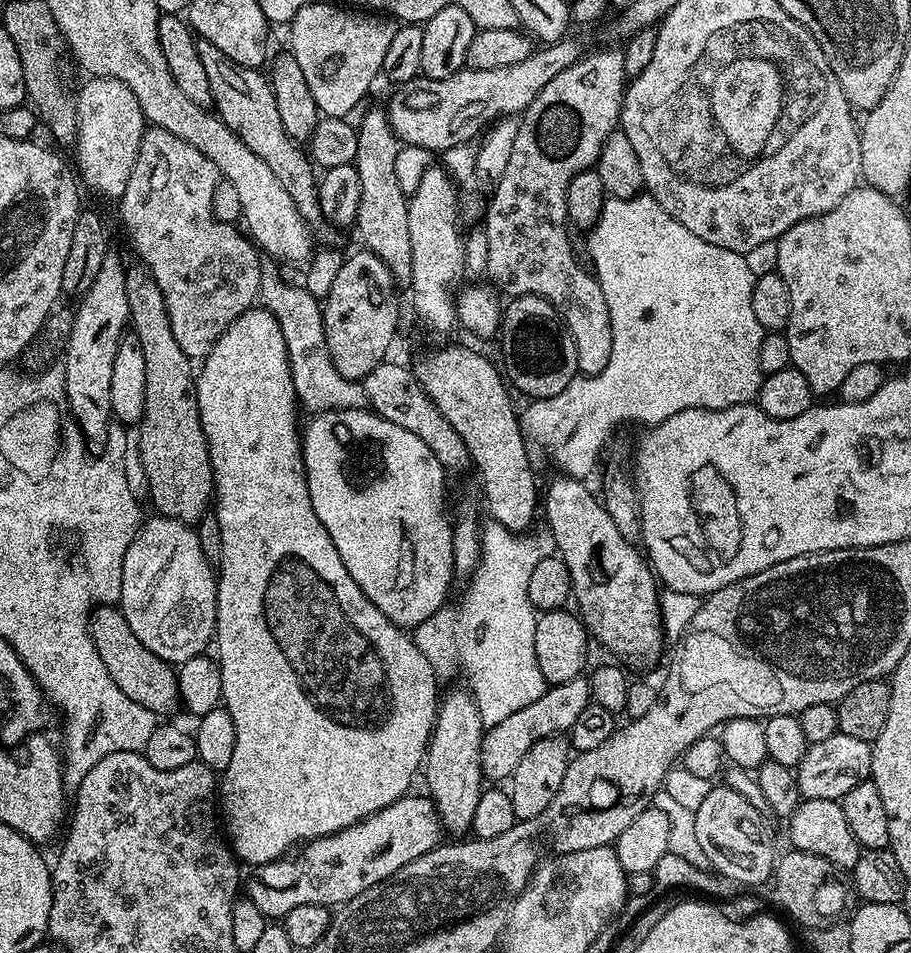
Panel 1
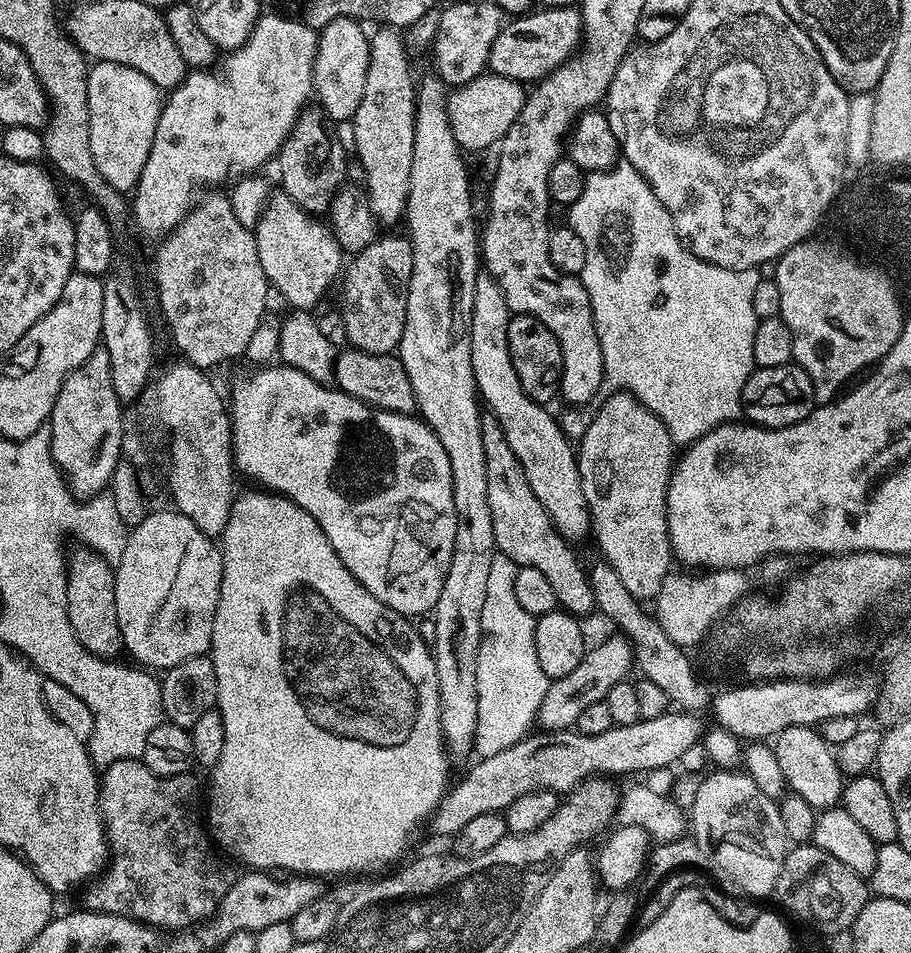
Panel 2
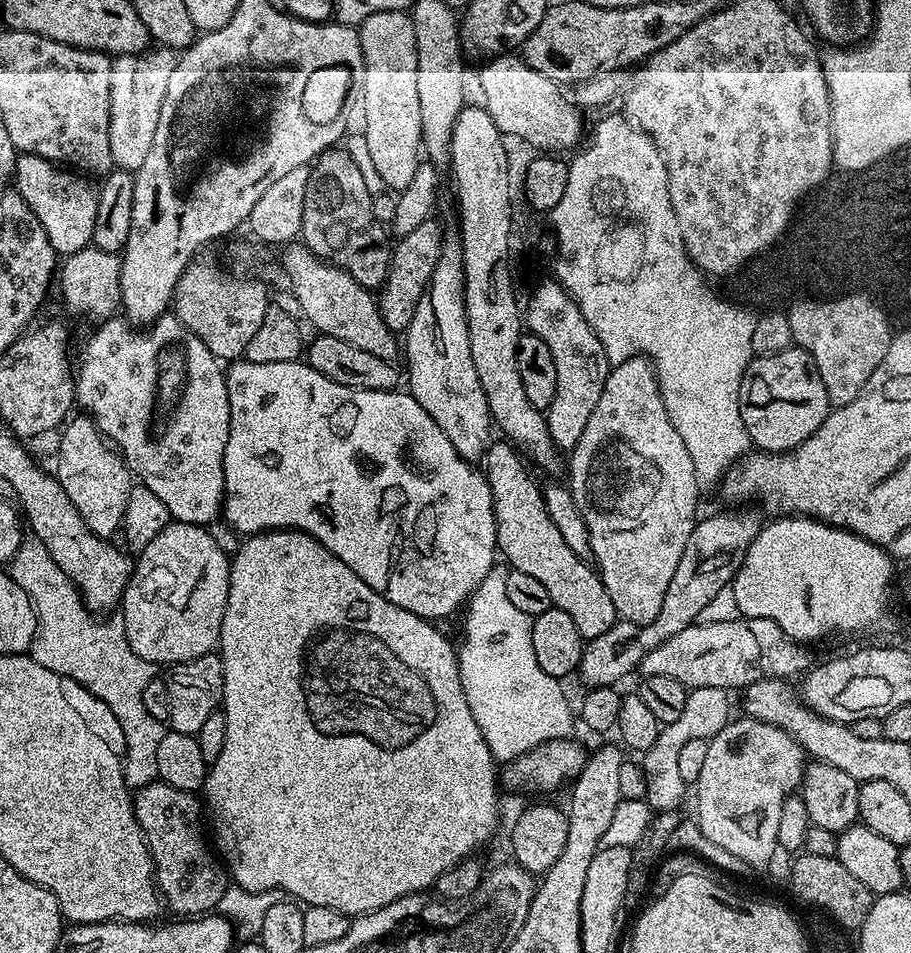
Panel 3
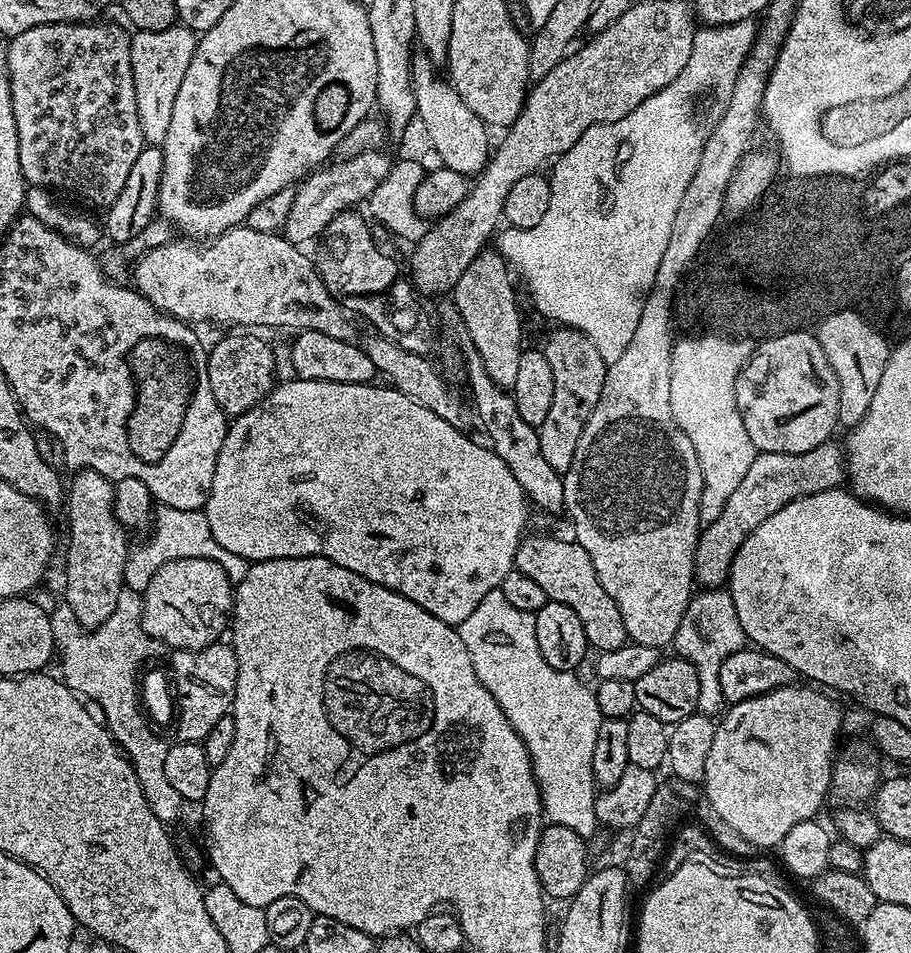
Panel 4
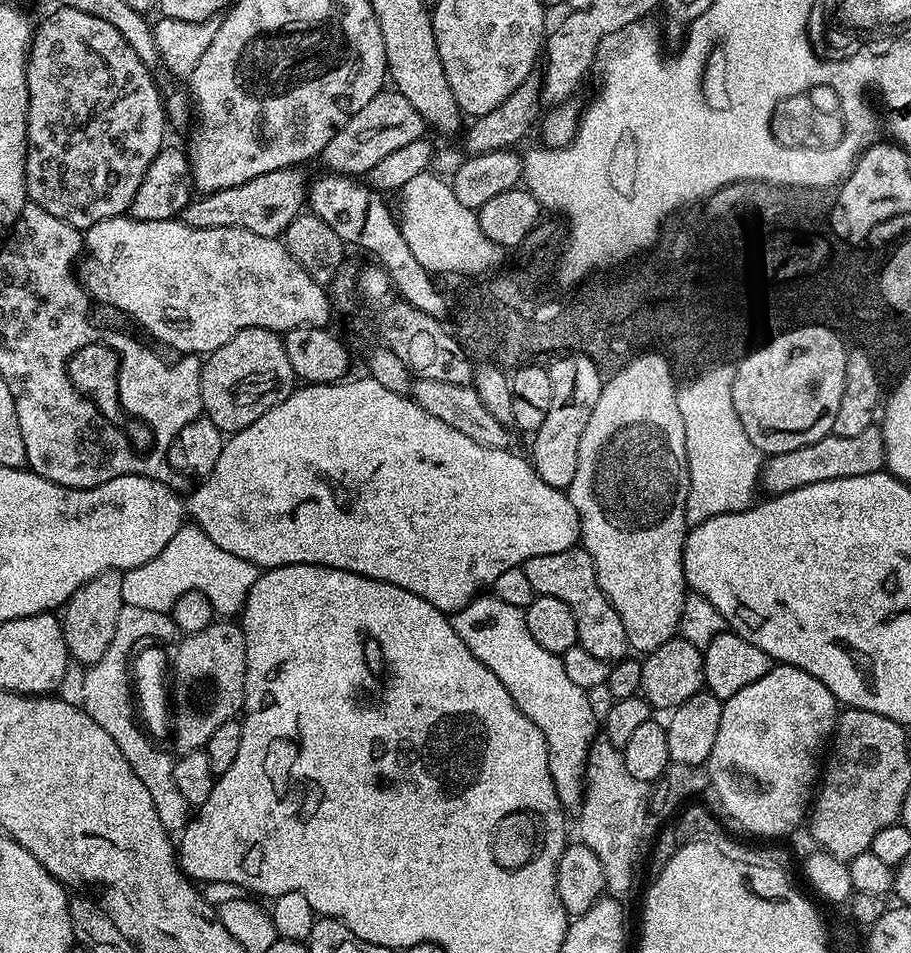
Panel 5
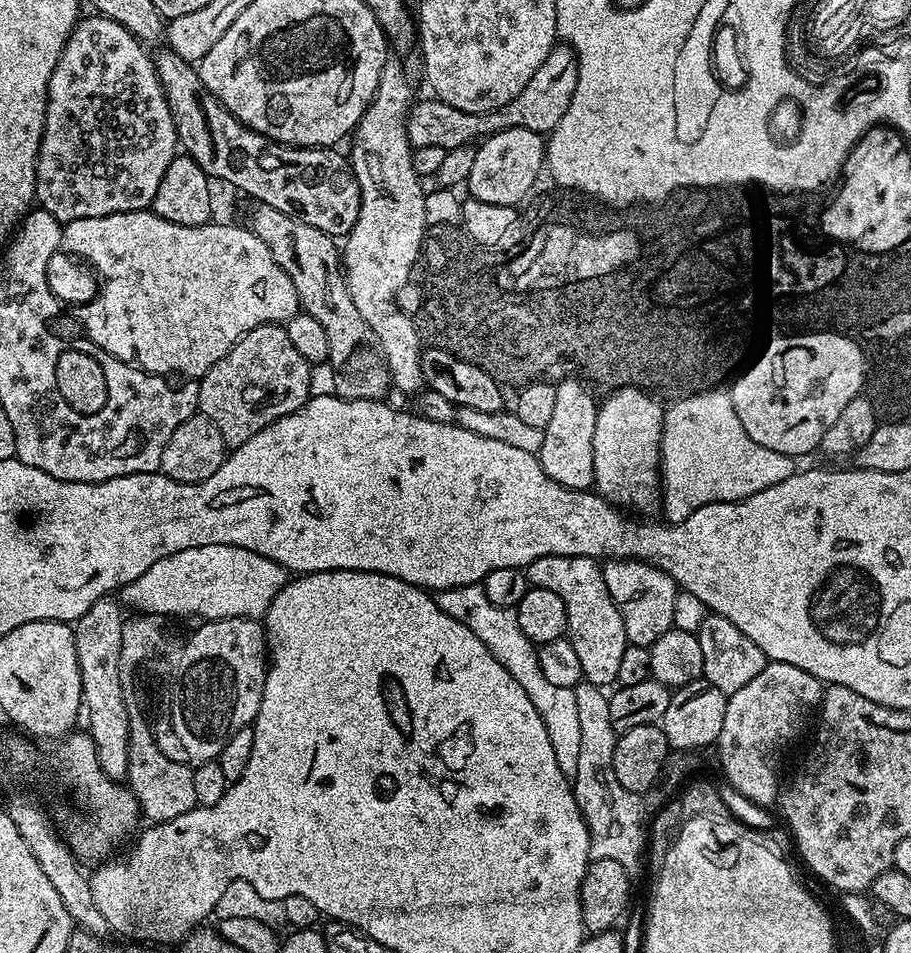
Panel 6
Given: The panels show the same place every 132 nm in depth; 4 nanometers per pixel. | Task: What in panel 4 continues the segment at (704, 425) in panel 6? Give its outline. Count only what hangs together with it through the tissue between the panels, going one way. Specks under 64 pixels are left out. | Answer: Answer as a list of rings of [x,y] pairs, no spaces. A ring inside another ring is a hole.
[[[716,335],[680,338],[672,345],[670,406],[702,466],[704,489],[700,514],[704,518],[722,514],[722,506],[726,506],[730,493],[742,483],[757,454],[754,442],[750,442],[750,434],[746,434],[736,401],[736,379],[753,351],[753,345],[747,340]]]

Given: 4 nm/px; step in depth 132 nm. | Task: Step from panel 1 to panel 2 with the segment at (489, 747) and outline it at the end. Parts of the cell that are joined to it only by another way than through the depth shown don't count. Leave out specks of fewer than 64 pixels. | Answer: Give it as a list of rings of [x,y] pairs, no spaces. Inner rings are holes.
[[[615,634],[609,640],[596,644],[587,649],[578,662],[575,670],[570,670],[566,678],[551,681],[546,690],[546,698],[542,700],[538,724],[544,730],[568,730],[576,725],[578,717],[594,706],[594,702],[604,702],[606,694],[610,694],[613,686],[618,682],[629,679],[628,671],[634,668],[634,655],[631,642],[622,634]]]

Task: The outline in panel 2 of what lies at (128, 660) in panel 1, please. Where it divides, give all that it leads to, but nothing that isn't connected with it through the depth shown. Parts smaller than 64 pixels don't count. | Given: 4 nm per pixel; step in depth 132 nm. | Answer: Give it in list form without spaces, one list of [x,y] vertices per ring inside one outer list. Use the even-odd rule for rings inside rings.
[[[87,547],[81,549],[68,560],[68,613],[74,634],[90,654],[103,660],[112,660],[125,651],[122,632],[119,630],[118,615],[115,613],[115,571],[113,565],[99,552]]]

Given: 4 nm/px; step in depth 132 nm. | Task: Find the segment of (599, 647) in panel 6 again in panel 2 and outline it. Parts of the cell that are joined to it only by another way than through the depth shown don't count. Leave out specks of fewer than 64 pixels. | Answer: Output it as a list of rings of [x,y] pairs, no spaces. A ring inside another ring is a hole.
[[[491,414],[481,419],[480,425],[482,450],[486,450],[486,494],[490,497],[490,519],[494,522],[497,553],[510,558],[519,567],[539,570],[549,580],[557,605],[577,618],[584,618],[596,606],[585,565],[580,565],[579,558],[572,553],[573,545],[561,536],[534,490],[530,490],[522,462],[518,462],[514,450],[510,450],[502,426],[498,426]]]

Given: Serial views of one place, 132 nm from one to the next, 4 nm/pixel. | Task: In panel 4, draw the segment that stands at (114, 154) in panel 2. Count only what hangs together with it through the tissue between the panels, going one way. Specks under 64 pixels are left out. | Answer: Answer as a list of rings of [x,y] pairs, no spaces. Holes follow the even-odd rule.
[[[173,26],[166,30],[149,32],[133,31],[130,36],[130,62],[134,80],[134,98],[138,108],[138,122],[145,145],[163,145],[166,130],[170,130],[170,113],[174,110],[174,98],[178,98],[178,86],[182,86],[182,77],[190,67],[190,58],[194,58],[197,33],[183,26]]]

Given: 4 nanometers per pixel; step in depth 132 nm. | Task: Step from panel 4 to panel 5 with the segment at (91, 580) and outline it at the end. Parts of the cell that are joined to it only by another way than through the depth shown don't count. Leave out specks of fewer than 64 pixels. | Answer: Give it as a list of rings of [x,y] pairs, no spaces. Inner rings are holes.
[[[103,572],[98,574],[89,584],[82,585],[77,592],[68,599],[62,609],[62,623],[64,637],[68,647],[68,655],[83,666],[91,666],[110,650],[110,642],[116,637],[118,614],[123,610],[122,575],[119,572]]]

